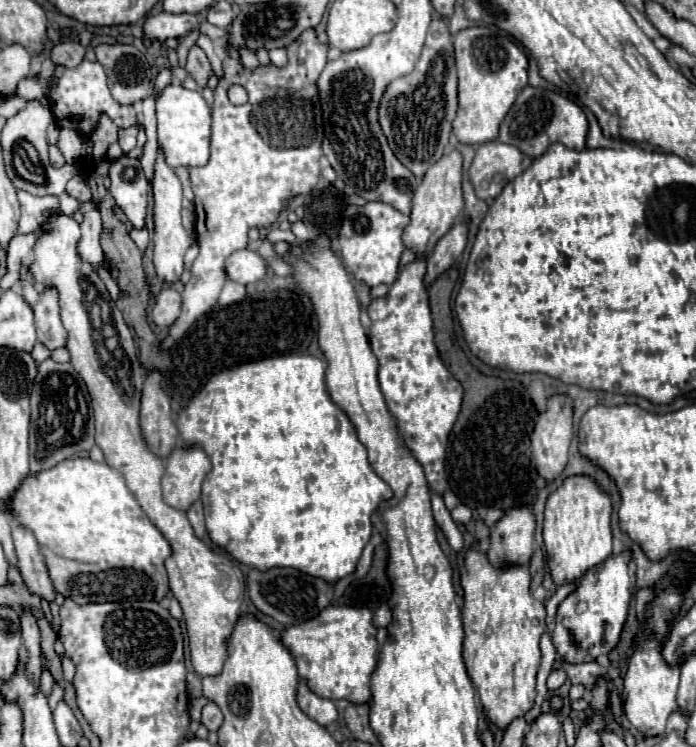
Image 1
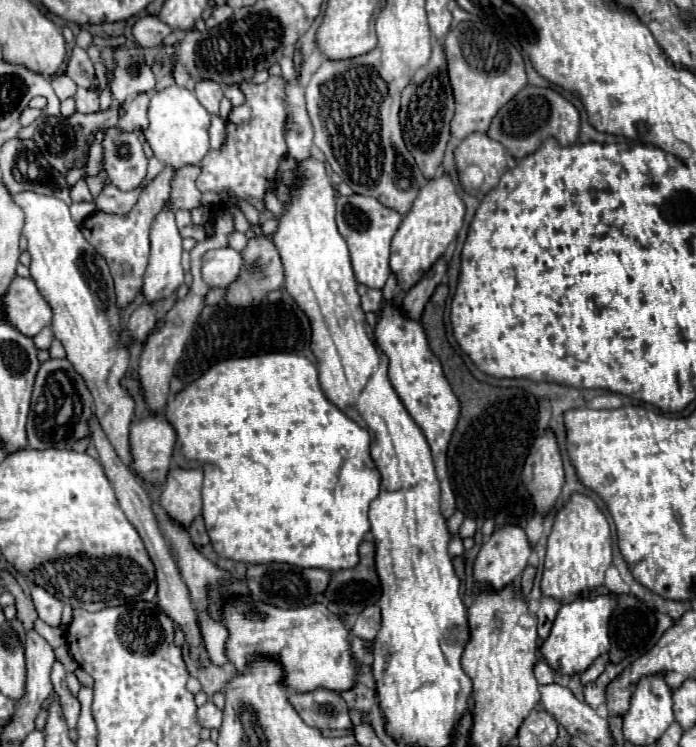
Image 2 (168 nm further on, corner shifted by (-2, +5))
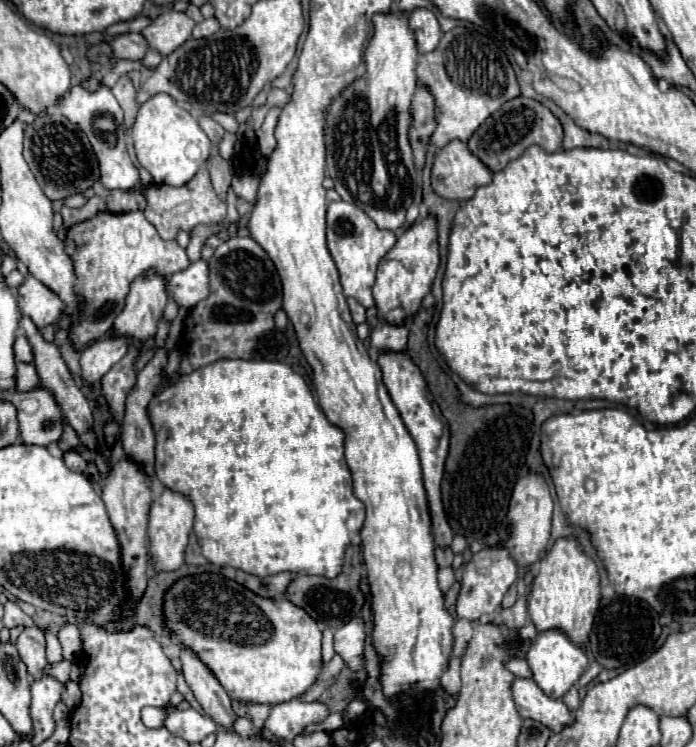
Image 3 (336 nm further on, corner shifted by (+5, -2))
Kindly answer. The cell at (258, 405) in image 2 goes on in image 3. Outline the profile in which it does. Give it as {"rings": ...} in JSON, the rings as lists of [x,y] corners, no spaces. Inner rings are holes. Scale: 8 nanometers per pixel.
{"rings":[[[216,360],[190,374],[178,376],[176,382],[162,388],[148,404],[148,418],[156,434],[156,478],[172,492],[186,496],[194,506],[194,534],[202,556],[216,566],[232,566],[254,576],[270,576],[278,572],[304,572],[310,576],[338,576],[342,556],[352,534],[362,528],[364,504],[352,494],[352,478],[344,460],[344,434],[330,424],[318,408],[306,380],[284,362],[270,360]]]}

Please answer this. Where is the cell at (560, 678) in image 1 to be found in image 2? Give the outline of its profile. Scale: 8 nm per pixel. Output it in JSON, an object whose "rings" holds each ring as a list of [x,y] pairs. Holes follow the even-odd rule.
{"rings":[[[539,661],[539,663],[535,665],[535,679],[537,679],[541,685],[555,683],[555,677],[557,677],[555,669],[551,669],[545,661]]]}

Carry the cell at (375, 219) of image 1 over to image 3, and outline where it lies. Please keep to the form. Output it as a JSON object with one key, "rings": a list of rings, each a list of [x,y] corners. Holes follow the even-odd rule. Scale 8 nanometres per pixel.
{"rings":[[[330,202],[326,212],[326,242],[332,260],[336,262],[340,284],[346,296],[356,298],[362,306],[374,306],[372,286],[376,280],[376,268],[380,258],[396,244],[396,234],[390,230],[380,230],[374,220],[370,220],[358,206],[350,202]]]}

